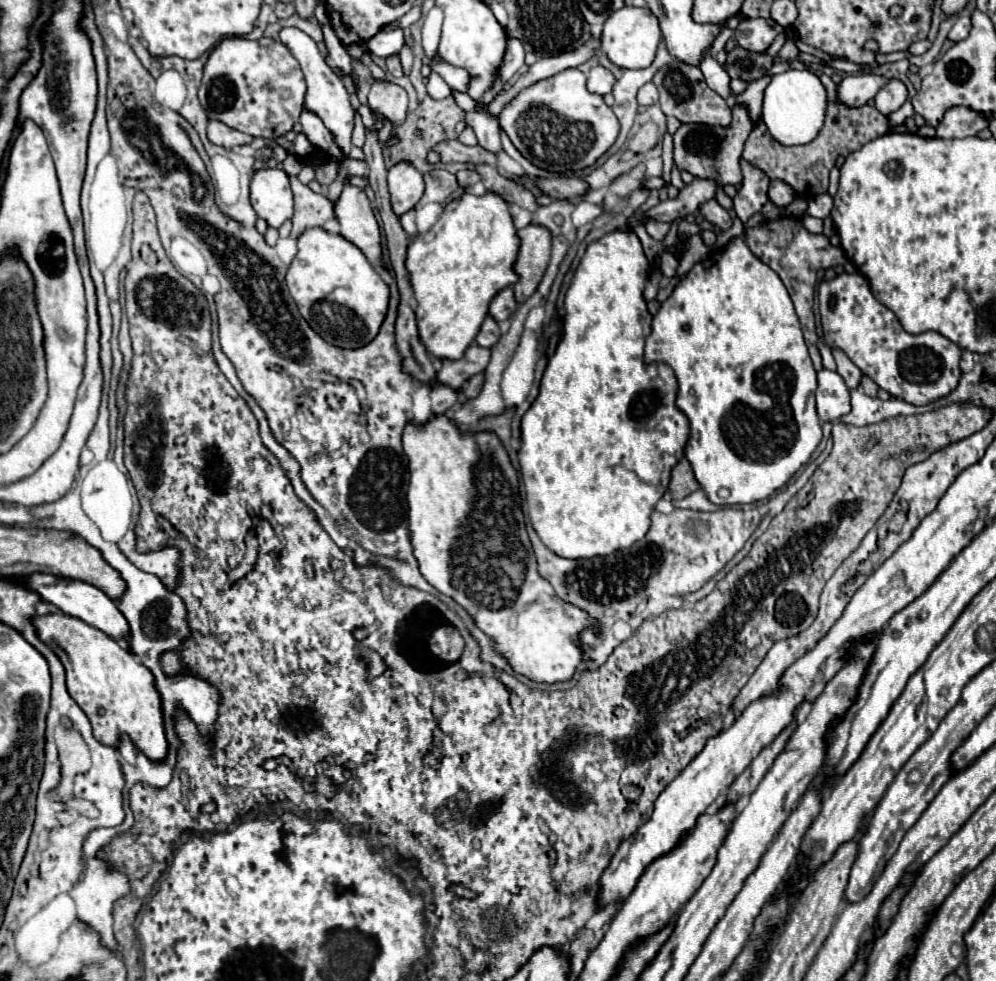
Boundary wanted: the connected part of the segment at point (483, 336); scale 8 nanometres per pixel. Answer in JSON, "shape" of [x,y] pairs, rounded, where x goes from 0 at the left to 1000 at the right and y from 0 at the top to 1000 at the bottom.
{"shape":[[[493,321],[487,323],[479,344],[477,344],[477,350],[481,350],[483,354],[495,354],[499,348],[501,348],[503,339],[501,339],[501,331],[497,329],[497,325]]]}

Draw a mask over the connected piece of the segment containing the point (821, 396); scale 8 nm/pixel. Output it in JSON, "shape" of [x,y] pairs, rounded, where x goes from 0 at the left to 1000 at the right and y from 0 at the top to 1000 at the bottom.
{"shape":[[[824,376],[820,388],[820,421],[824,429],[838,429],[854,419],[852,397],[840,378]]]}

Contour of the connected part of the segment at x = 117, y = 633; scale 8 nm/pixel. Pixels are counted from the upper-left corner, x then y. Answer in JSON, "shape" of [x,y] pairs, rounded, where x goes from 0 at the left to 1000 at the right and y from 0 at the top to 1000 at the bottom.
{"shape":[[[33,584],[27,588],[27,594],[31,600],[35,600],[47,615],[57,617],[61,623],[65,623],[71,629],[77,629],[81,633],[85,633],[91,639],[101,641],[103,645],[107,645],[113,651],[126,651],[130,653],[132,649],[132,641],[128,637],[128,631],[123,629],[123,625],[117,621],[115,613],[109,611],[101,600],[85,594],[85,592],[77,592],[77,590],[65,590],[65,588],[57,588],[57,586],[47,586],[47,584]]]}

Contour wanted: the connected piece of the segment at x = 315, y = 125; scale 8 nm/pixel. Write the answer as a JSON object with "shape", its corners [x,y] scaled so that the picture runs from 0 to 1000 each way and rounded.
{"shape":[[[304,113],[300,125],[302,125],[302,134],[308,138],[308,142],[312,144],[312,148],[316,148],[318,154],[326,156],[332,162],[342,162],[342,154],[338,152],[338,148],[332,142],[332,136],[326,131],[324,123],[318,117]]]}

